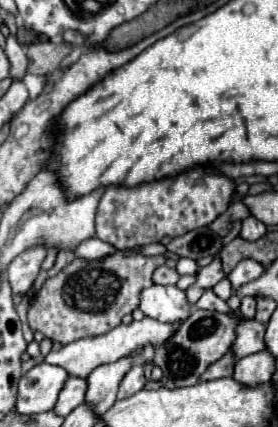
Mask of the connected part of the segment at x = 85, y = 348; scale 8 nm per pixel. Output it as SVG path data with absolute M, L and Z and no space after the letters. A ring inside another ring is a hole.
M143 318L141 322L133 322L129 326L121 324L121 326L113 328L113 330L109 330L107 334L101 334L101 336L95 336L95 338L83 338L83 340L65 344L61 350L51 350L45 356L45 362L53 364L53 366L65 368L69 376L87 378L95 368L99 368L103 364L111 364L111 362L117 362L121 358L127 358L133 352L139 352L139 350L143 350L149 344L153 348L157 348L157 346L169 342L169 338L175 336L175 332L181 328L181 324L183 324L183 320L177 320L177 322L159 322L159 320L153 320L153 318Z

